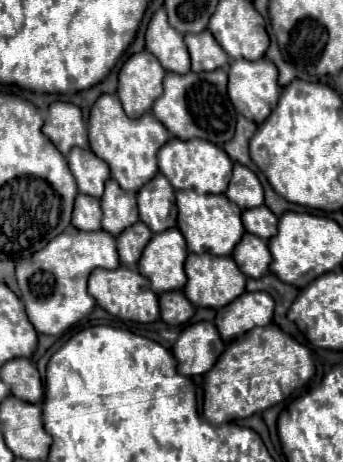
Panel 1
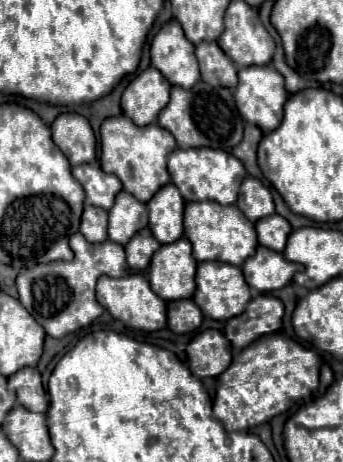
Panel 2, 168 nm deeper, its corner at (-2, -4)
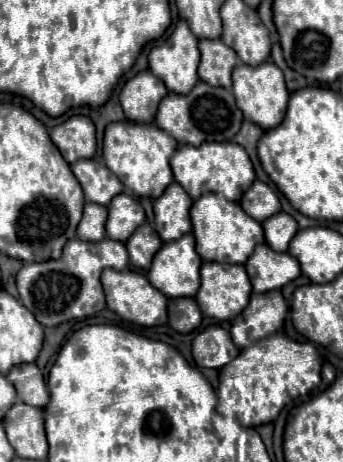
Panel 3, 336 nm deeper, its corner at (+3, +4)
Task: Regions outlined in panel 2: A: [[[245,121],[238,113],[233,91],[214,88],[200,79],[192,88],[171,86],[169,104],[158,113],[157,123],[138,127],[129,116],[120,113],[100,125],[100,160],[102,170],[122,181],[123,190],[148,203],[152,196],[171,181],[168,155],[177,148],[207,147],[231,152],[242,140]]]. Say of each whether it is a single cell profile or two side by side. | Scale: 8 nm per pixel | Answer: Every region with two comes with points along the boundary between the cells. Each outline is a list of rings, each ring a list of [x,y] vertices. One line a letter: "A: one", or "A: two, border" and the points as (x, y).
A: two, border (157, 123), (170, 133), (177, 147)

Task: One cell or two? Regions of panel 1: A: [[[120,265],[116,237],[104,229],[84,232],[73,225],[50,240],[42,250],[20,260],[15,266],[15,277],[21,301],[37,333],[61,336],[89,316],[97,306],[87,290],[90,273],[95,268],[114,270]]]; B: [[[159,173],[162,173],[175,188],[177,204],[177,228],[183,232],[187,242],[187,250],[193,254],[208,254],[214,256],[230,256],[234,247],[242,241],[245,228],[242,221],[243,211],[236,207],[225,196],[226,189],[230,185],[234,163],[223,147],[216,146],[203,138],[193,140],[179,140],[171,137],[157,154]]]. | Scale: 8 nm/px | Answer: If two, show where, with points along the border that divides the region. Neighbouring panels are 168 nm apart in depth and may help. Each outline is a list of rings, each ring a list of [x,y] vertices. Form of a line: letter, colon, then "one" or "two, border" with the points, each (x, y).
A: one
B: two, border (175, 191), (178, 189), (195, 189), (204, 193), (224, 194)

